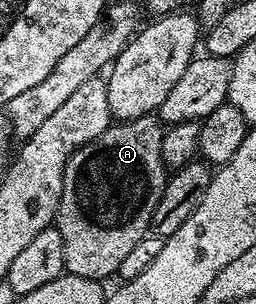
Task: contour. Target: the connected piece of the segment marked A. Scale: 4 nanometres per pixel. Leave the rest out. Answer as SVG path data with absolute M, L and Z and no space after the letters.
M154 116L115 121L96 140L72 152L64 168L56 215L64 240L65 273L113 279L124 256L151 233L152 212L160 204L168 177L160 152L163 129Z

